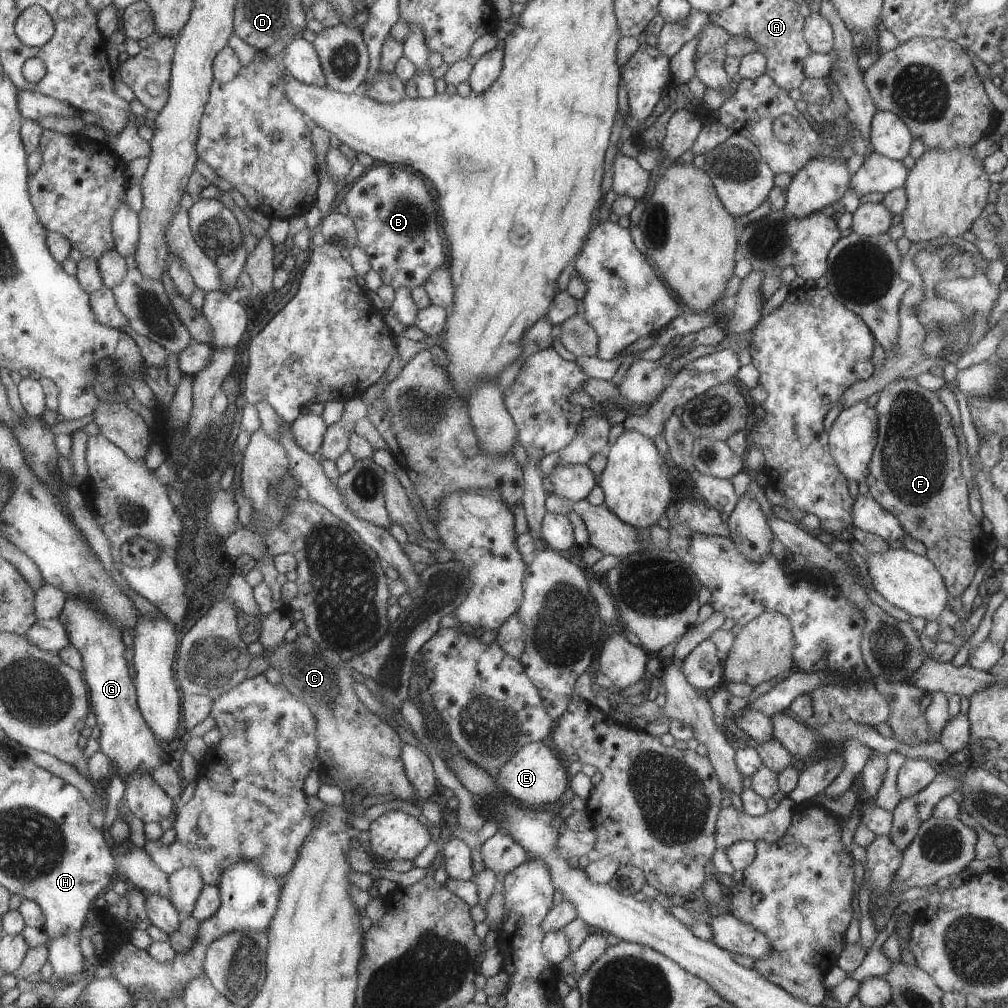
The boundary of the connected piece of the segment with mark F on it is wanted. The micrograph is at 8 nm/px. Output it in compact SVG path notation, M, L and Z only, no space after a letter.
M910 378L889 382L879 392L874 410L877 416L877 440L865 483L877 505L897 518L905 533L921 542L926 549L926 558L935 566L947 592L959 597L969 586L977 568L987 556L989 536L984 534L980 522L968 508L968 488L960 471L960 456L957 438L951 418L935 392L921 388Z

